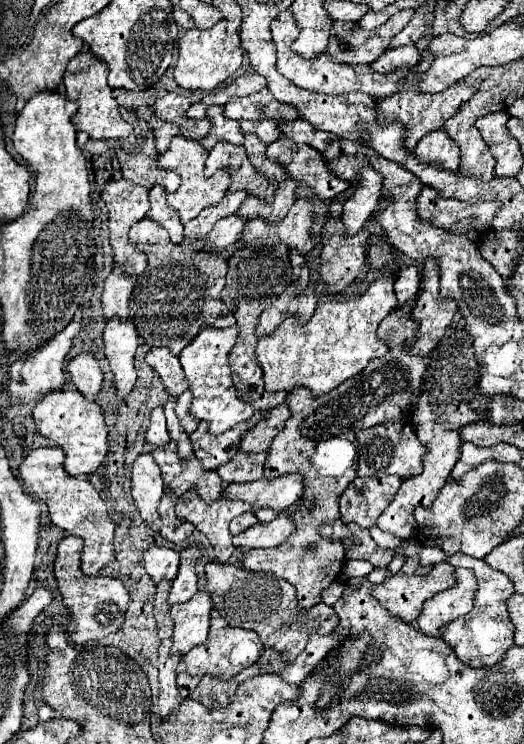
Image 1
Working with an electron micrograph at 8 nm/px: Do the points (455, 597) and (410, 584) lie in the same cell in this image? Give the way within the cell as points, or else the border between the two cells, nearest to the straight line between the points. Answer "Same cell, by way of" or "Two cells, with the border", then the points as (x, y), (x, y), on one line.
Two cells, with the border (416, 620), (421, 615), (421, 610), (427, 600), (433, 598), (435, 594), (449, 588), (454, 588), (457, 585), (456, 569)

